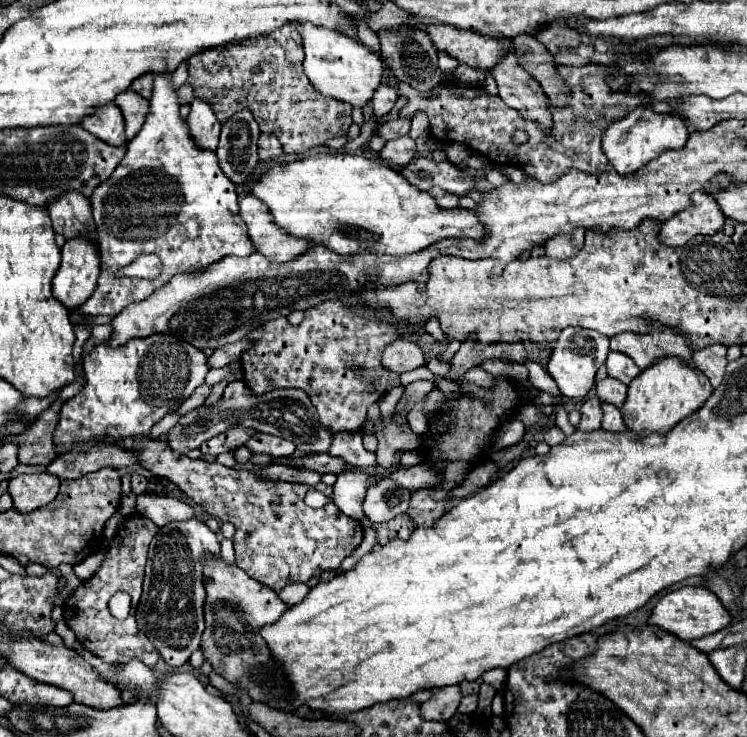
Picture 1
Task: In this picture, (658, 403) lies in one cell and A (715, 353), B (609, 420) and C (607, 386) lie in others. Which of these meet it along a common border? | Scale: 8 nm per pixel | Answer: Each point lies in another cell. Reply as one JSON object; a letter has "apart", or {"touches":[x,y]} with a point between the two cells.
{"A":{"touches":[705,376]},"B":{"touches":[623,419]},"C":{"touches":[625,397]}}

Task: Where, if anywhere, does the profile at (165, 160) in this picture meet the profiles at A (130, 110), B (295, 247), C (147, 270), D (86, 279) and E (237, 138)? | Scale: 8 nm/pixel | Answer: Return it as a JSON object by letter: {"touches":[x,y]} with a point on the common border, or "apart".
{"A":{"touches":[144,121]},"B":{"touches":[246,226]},"C":{"touches":[141,277]},"D":{"touches":[99,273]},"E":{"touches":[222,170]}}

